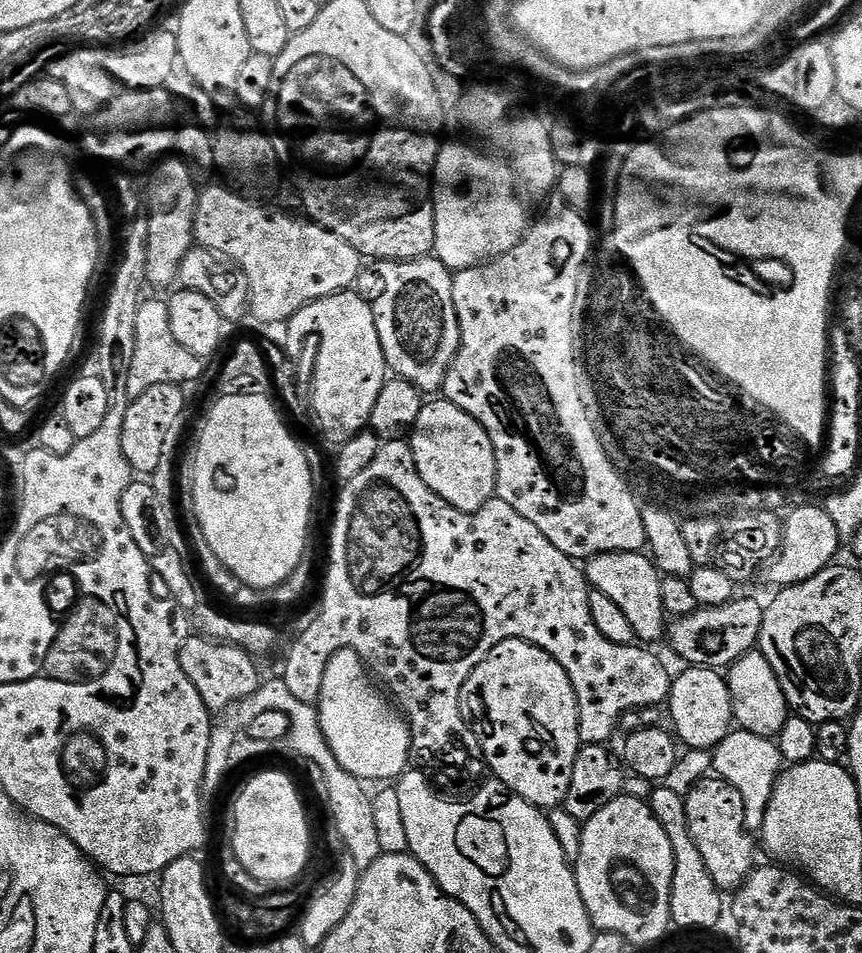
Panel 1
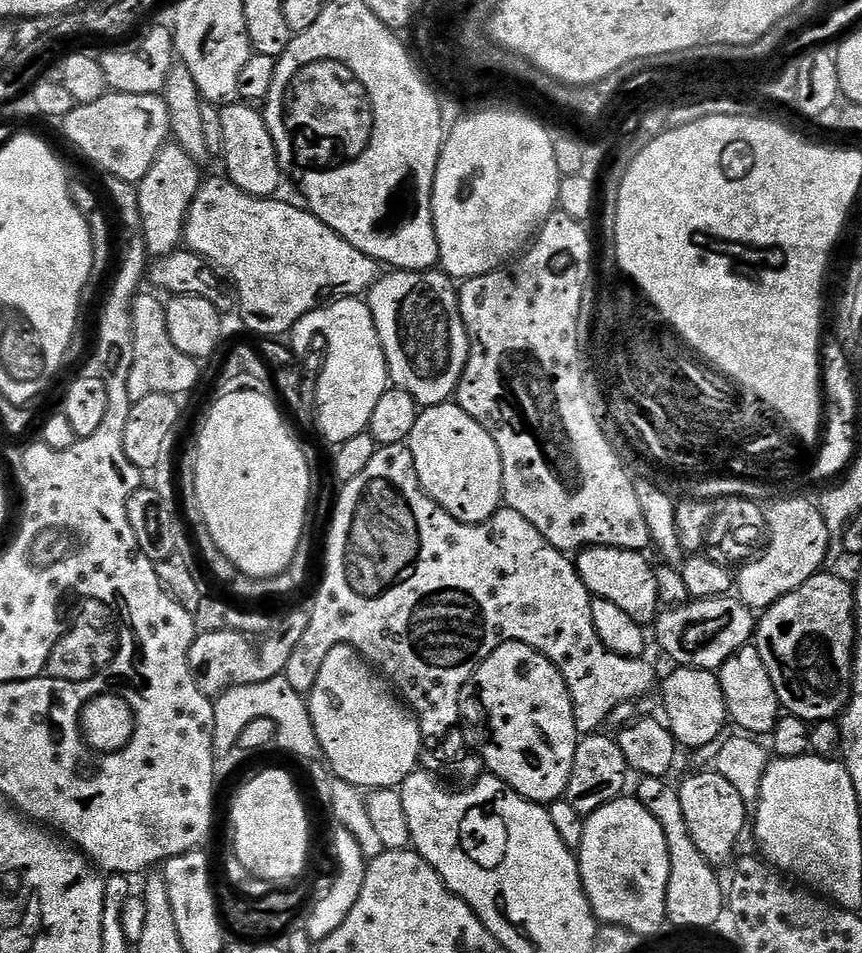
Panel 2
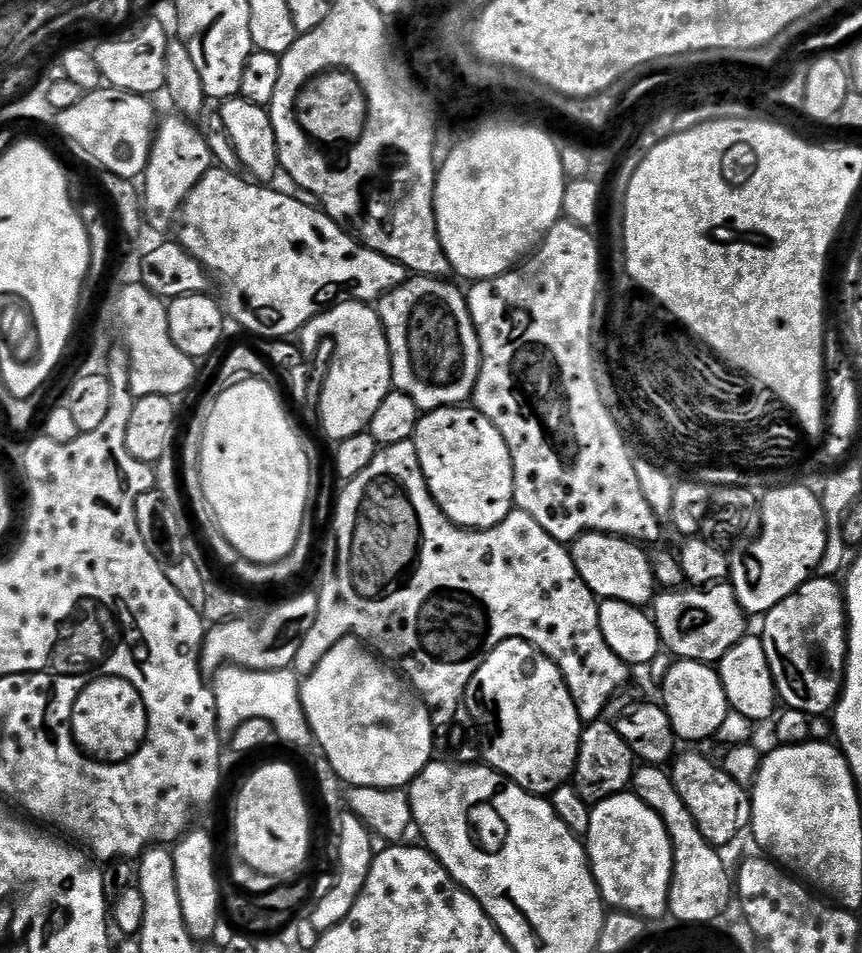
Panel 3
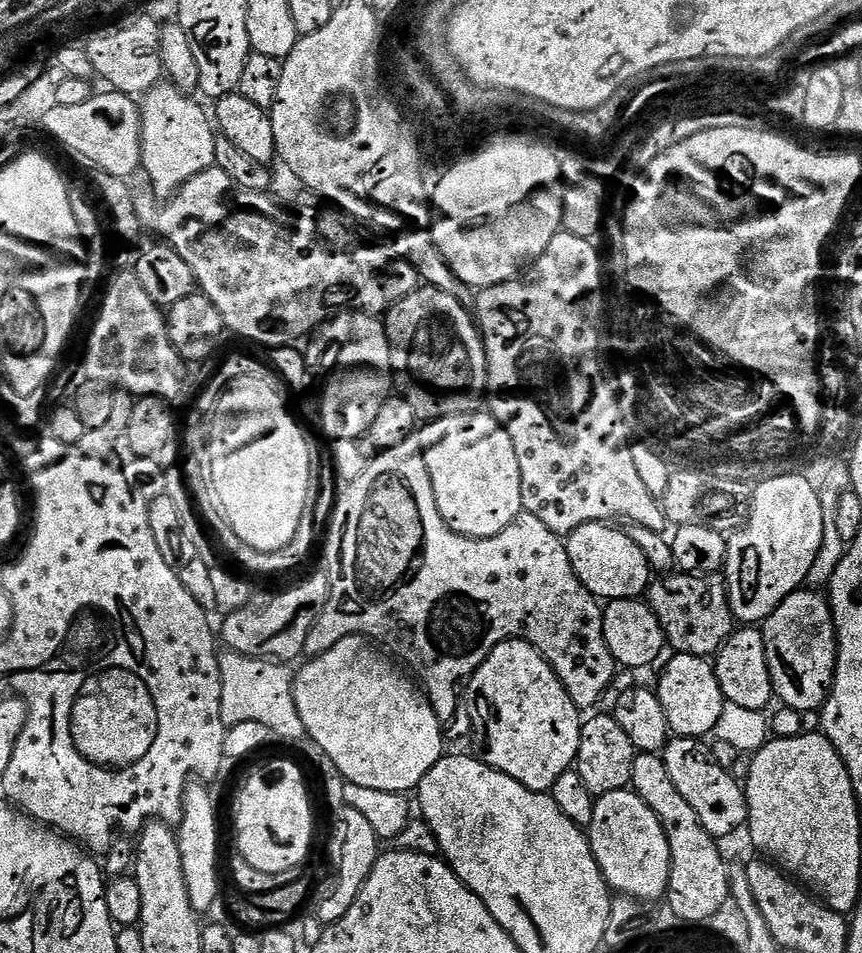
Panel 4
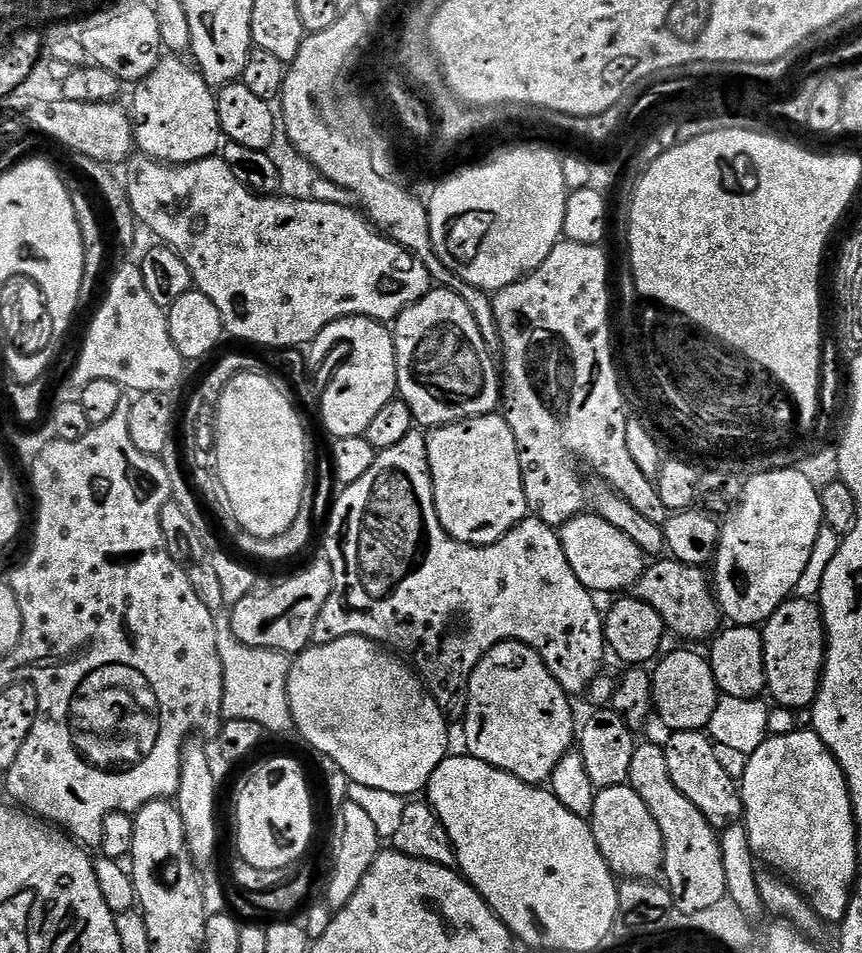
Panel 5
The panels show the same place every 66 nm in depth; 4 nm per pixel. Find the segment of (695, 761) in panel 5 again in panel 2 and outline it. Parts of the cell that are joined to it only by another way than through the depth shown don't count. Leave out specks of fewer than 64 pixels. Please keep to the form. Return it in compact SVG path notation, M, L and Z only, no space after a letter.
M696 770L693 776L679 781L678 791L682 798L682 810L690 826L694 842L704 851L708 861L714 866L721 866L728 859L733 859L732 851L736 848L736 839L744 832L744 823L749 823L750 806L738 794L738 789L727 778L715 770Z

